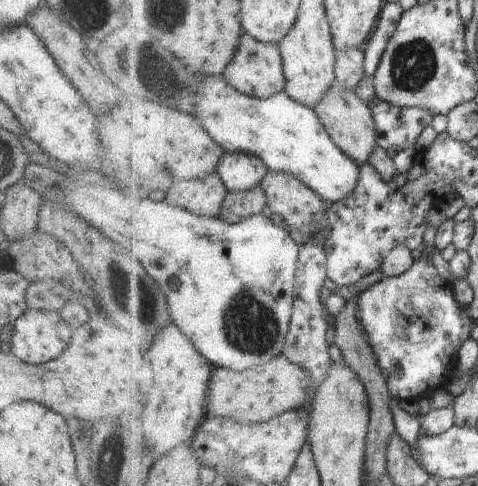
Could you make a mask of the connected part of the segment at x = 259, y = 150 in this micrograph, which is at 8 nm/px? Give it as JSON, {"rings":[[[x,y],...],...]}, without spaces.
{"rings":[[[206,75],[204,78],[206,82],[200,86],[200,90],[204,92],[204,98],[198,106],[200,108],[198,116],[202,118],[210,134],[214,134],[214,138],[226,150],[232,150],[234,154],[254,154],[266,162],[270,171],[288,172],[300,178],[302,182],[317,191],[322,198],[326,198],[331,206],[336,202],[341,202],[344,198],[349,198],[350,194],[354,193],[354,188],[358,186],[358,182],[361,182],[362,167],[338,147],[333,136],[326,131],[322,118],[313,108],[296,102],[285,91],[272,98],[260,99],[244,94],[236,86],[230,86],[230,82],[224,76],[215,78]]]}

